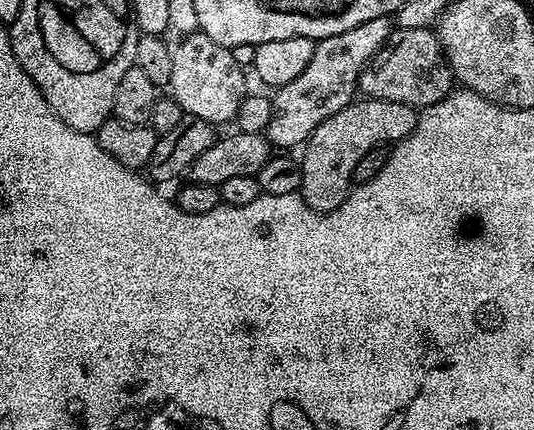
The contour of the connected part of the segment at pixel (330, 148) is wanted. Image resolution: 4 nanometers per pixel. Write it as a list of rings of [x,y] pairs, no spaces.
[[[355,99],[348,107],[336,111],[316,131],[312,131],[309,141],[305,142],[300,153],[302,166],[302,187],[300,196],[308,203],[310,209],[318,213],[331,213],[344,203],[354,181],[356,163],[364,159],[367,151],[385,146],[385,141],[397,143],[418,125],[419,110],[413,105],[376,101],[373,99]]]

